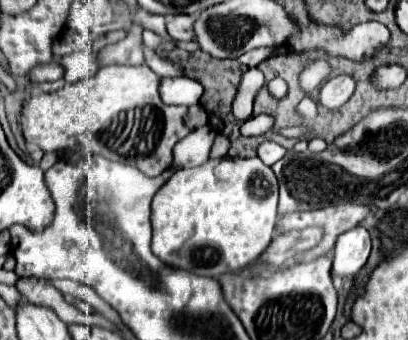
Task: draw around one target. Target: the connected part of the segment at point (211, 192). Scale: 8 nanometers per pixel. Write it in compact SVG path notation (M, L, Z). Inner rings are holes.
M219 158L209 160L203 166L177 170L169 182L155 194L151 204L153 224L153 254L181 270L195 272L199 276L219 278L225 272L239 272L247 264L255 262L269 246L277 220L277 178L269 166L259 158Z

